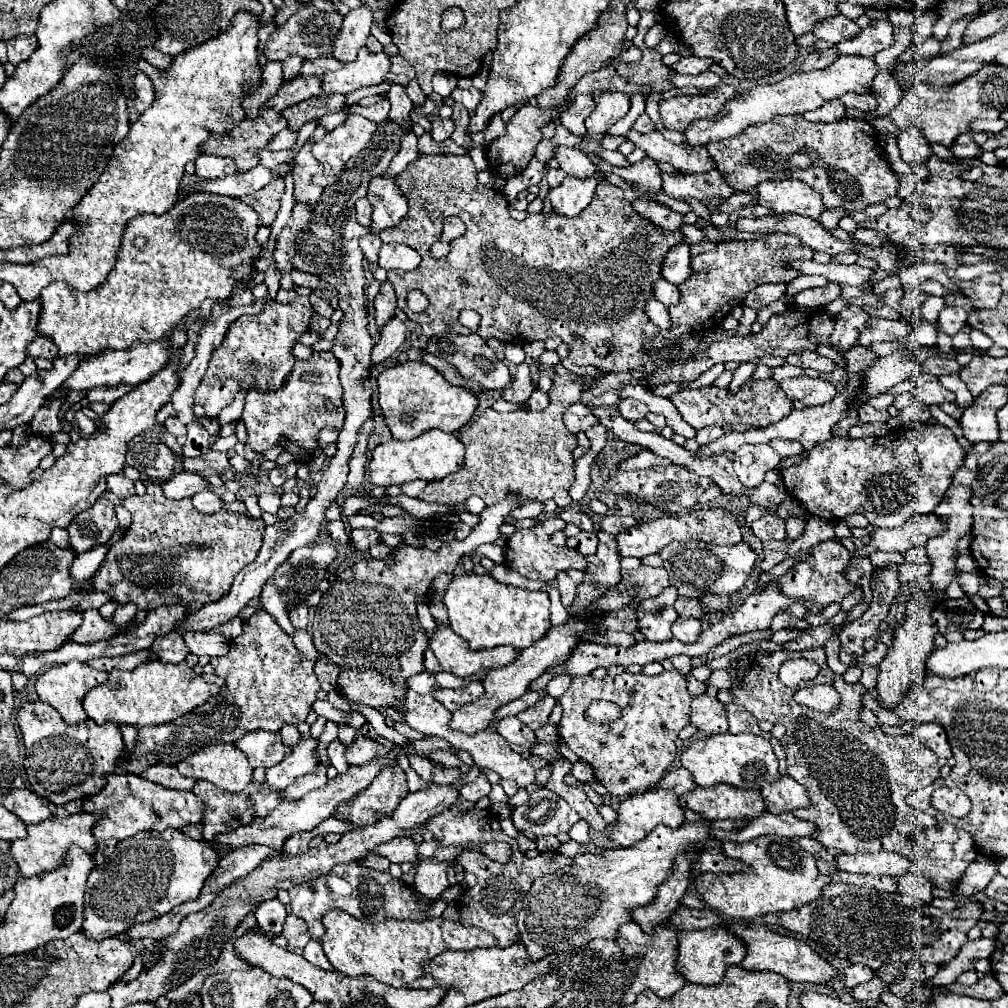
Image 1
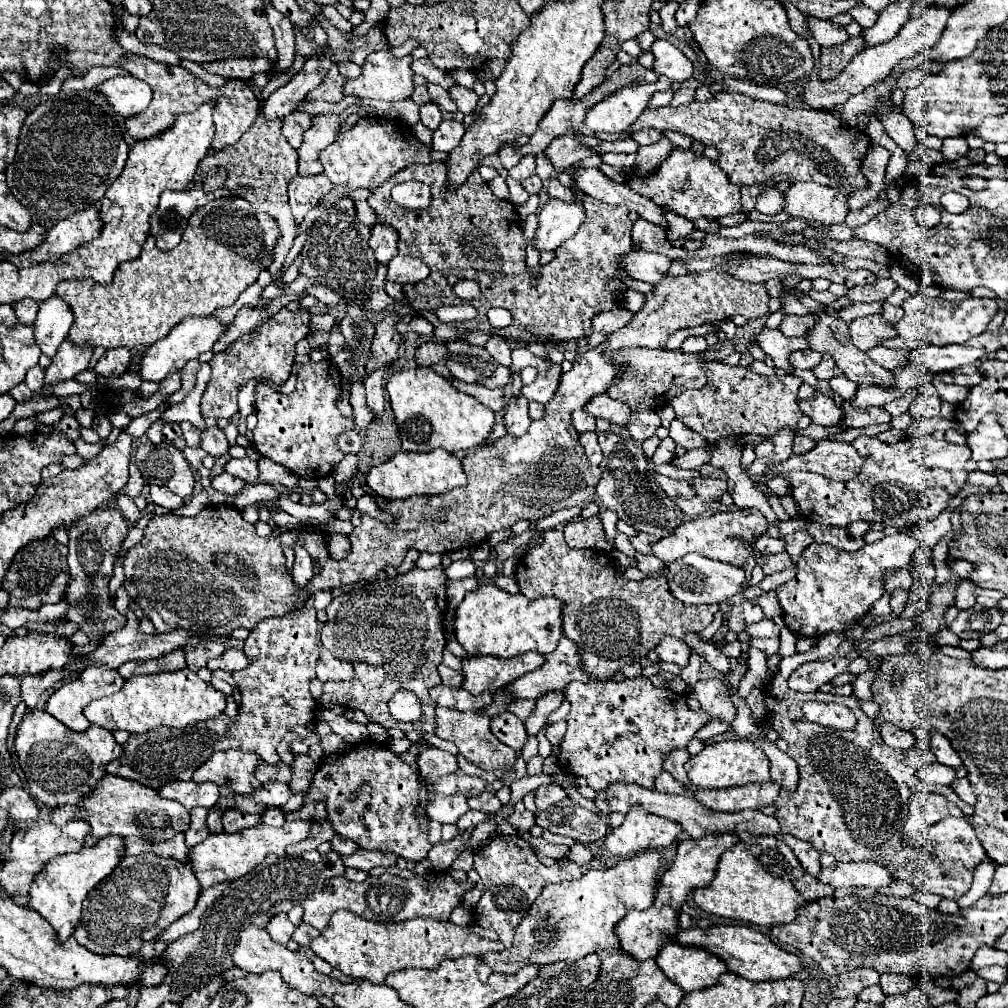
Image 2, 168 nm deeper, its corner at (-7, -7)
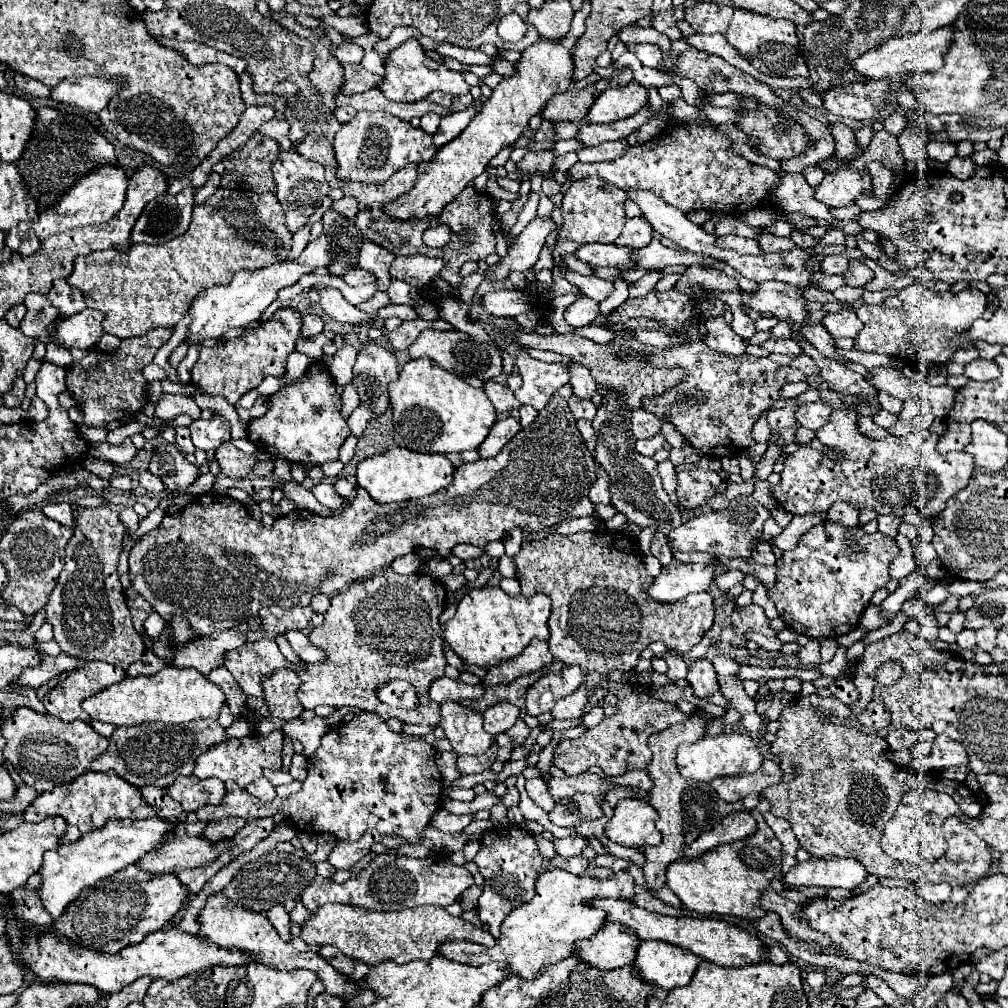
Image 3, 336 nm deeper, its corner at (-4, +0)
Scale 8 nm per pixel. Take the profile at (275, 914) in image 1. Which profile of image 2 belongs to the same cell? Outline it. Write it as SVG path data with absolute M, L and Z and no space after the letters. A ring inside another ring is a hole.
M280 913L280 915L272 917L270 923L268 923L268 927L266 927L266 931L270 933L270 937L272 937L276 943L280 943L280 945L286 945L286 943L292 939L294 929L296 929L296 927L290 923L290 919L288 919L286 913Z

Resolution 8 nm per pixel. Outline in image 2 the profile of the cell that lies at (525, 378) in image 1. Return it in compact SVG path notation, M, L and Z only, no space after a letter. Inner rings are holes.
M522 395L520 397L510 397L506 413L504 413L506 433L514 435L514 437L522 437L528 431L530 421L532 419L528 415L528 401Z

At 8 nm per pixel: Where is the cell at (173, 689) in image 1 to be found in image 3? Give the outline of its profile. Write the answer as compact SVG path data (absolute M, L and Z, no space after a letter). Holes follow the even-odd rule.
M167 666L155 676L137 676L125 678L119 684L113 684L95 696L87 698L81 706L91 716L91 720L111 722L115 726L135 726L143 722L165 722L165 724L183 724L199 718L219 718L221 704L225 694L217 684L209 682L201 672L193 668L175 668Z

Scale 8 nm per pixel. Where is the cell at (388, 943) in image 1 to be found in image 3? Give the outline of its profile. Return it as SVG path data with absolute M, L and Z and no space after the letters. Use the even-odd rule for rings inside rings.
M325 904L303 926L301 938L311 946L337 946L345 956L377 966L385 960L407 964L413 960L431 960L437 948L449 940L469 940L483 946L493 946L495 938L481 928L465 922L461 916L451 916L441 906L417 906L399 912L371 912L359 906Z

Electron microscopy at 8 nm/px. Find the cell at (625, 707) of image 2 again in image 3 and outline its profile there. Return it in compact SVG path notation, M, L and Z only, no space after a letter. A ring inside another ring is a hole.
M599 672L587 674L581 688L577 688L577 692L561 698L555 704L551 714L555 718L561 718L561 720L579 718L583 714L589 698L591 698L591 688L605 688L611 694L615 694L619 698L619 702L615 706L617 712L609 718L603 718L595 728L589 728L579 738L559 740L555 754L553 754L553 764L557 768L561 768L563 772L567 772L569 776L577 776L591 766L601 768L605 776L623 776L627 770L647 768L651 764L651 752L647 748L647 738L655 732L661 732L661 730L677 724L677 722L689 718L687 714L683 714L677 708L677 704L653 698L653 694L647 686L641 686L635 682L611 682L607 676L601 676Z

